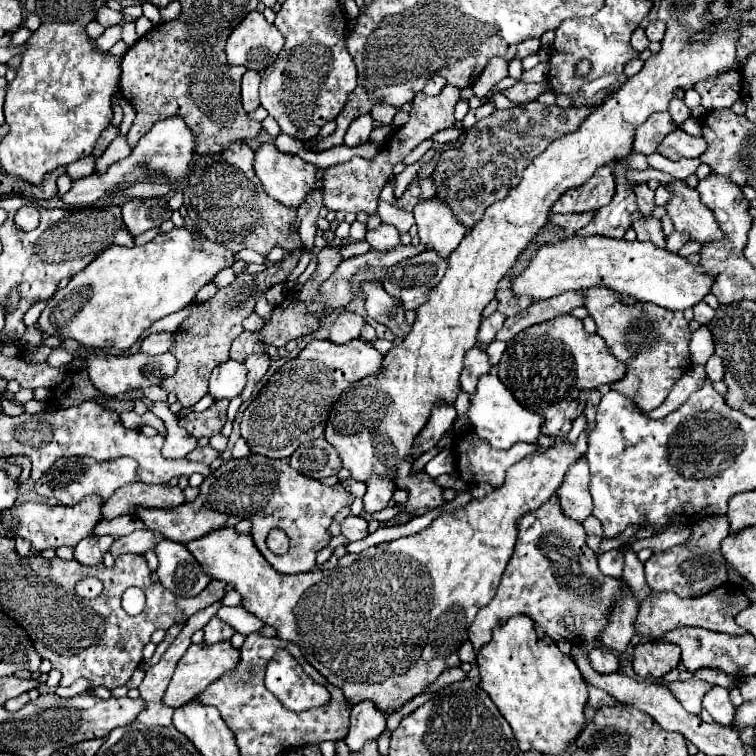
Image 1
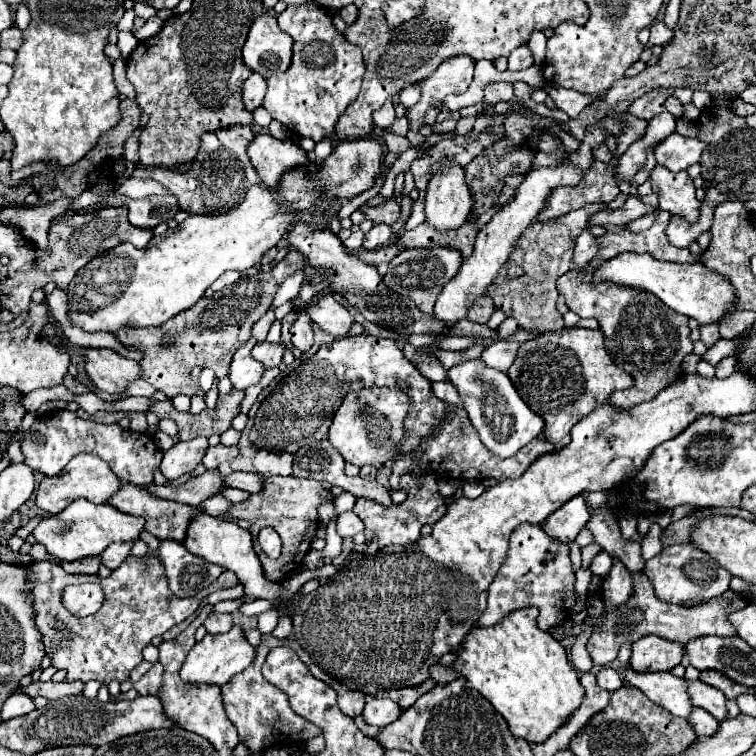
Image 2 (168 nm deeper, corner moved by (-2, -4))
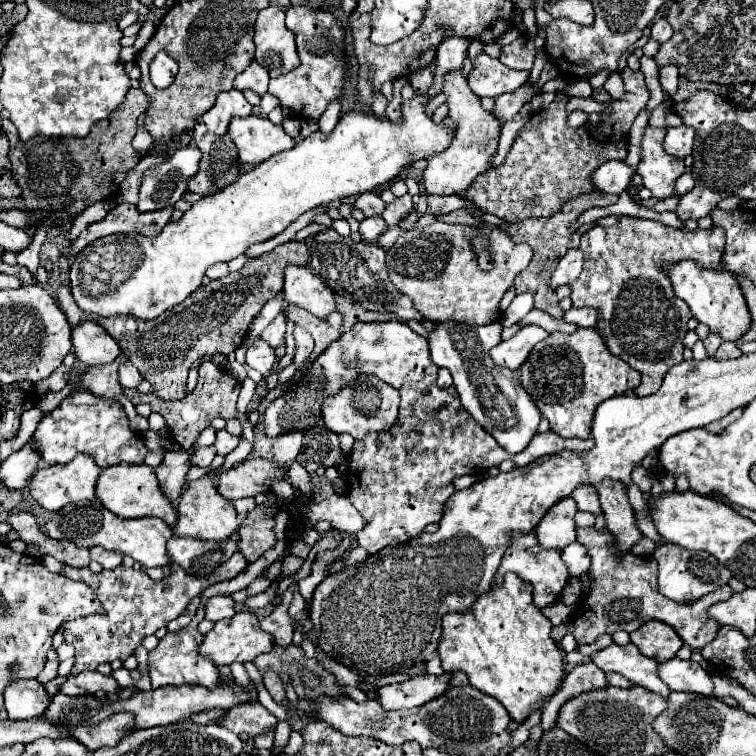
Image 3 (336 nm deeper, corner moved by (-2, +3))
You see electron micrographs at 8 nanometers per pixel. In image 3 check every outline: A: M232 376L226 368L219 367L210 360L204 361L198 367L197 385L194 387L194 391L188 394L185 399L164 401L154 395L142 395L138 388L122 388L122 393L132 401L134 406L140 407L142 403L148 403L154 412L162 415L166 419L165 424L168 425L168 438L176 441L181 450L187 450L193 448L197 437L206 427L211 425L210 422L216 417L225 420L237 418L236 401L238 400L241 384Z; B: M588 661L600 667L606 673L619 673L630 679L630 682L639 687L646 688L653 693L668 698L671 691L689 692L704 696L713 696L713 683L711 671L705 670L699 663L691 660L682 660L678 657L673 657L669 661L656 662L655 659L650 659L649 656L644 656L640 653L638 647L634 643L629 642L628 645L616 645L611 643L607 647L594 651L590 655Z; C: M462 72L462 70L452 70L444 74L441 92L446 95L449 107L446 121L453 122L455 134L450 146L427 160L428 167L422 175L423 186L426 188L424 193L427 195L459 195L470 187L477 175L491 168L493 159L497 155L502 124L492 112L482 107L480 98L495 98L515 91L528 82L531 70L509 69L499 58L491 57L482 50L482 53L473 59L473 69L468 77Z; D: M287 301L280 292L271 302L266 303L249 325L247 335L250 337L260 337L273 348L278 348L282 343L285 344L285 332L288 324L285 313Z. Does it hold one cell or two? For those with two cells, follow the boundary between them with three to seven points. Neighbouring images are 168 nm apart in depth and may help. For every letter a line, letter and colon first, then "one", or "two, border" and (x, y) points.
A: one
B: two, border (657, 662), (657, 676), (670, 692)
C: two, border (467, 77), (466, 80), (469, 88), (480, 97)
D: two, border (284, 310), (261, 331), (260, 336)

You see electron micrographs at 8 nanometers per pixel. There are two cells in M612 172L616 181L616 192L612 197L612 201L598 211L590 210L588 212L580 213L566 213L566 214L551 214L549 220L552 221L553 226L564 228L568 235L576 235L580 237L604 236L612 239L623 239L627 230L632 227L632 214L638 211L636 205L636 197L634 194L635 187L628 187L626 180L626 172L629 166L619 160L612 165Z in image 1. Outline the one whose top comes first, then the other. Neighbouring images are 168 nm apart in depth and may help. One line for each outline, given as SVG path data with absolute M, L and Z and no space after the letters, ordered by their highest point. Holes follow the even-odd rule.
M619 160L612 165L612 172L616 181L616 192L612 201L596 211L592 222L584 228L575 230L575 235L580 237L604 236L612 239L623 239L627 230L632 227L632 214L638 211L635 187L628 187L626 172L629 166Z
M594 210L580 213L551 214L549 220L552 221L553 226L564 228L568 235L575 235L575 230L580 230L592 222L595 214L596 211Z

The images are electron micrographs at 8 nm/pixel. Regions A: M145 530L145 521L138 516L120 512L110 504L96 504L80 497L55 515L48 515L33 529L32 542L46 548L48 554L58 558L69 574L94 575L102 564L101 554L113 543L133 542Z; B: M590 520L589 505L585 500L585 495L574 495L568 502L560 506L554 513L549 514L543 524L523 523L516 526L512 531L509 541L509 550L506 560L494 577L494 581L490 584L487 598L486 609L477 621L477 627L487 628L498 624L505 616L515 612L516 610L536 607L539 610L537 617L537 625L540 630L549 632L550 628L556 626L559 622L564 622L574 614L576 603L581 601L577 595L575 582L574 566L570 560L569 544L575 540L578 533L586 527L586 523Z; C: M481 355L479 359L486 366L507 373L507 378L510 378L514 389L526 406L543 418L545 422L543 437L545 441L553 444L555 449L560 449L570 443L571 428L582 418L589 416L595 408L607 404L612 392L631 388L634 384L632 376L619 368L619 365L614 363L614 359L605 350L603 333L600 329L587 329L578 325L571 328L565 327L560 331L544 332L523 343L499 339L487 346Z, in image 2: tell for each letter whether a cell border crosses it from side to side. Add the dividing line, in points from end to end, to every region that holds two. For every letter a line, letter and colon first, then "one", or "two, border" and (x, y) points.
A: two, border (100, 555), (94, 554), (78, 559), (61, 561)
B: two, border (543, 524), (543, 528), (549, 534), (568, 544)
C: two, border (521, 343), (516, 350), (515, 358), (506, 370), (507, 372)

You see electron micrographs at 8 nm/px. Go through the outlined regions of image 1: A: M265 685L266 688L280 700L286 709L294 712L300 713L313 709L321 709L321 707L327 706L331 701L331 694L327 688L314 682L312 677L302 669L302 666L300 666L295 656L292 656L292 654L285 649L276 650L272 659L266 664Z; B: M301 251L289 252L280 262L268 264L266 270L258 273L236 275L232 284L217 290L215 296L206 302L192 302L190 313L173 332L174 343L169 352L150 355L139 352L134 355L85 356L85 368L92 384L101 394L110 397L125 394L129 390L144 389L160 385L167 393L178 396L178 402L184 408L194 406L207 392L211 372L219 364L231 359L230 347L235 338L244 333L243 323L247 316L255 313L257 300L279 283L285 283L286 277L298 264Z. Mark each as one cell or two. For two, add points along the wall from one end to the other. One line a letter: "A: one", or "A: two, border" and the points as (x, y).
A: one
B: two, border (170, 351), (175, 357), (176, 365), (173, 373), (160, 384)

